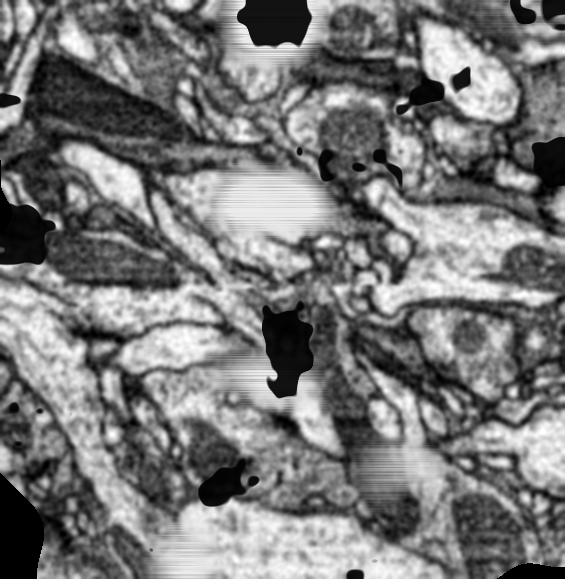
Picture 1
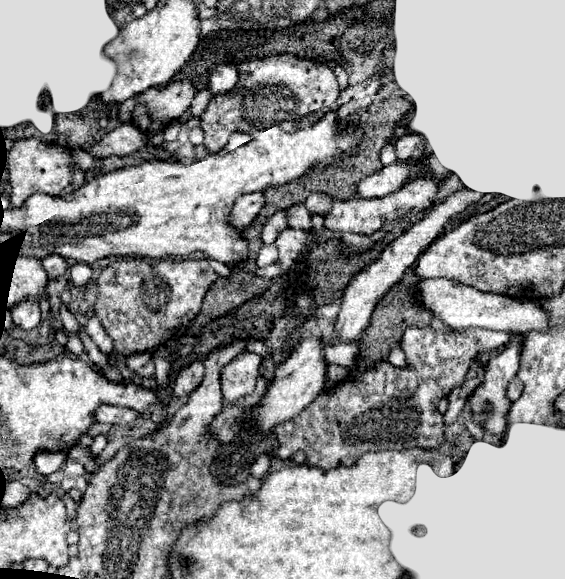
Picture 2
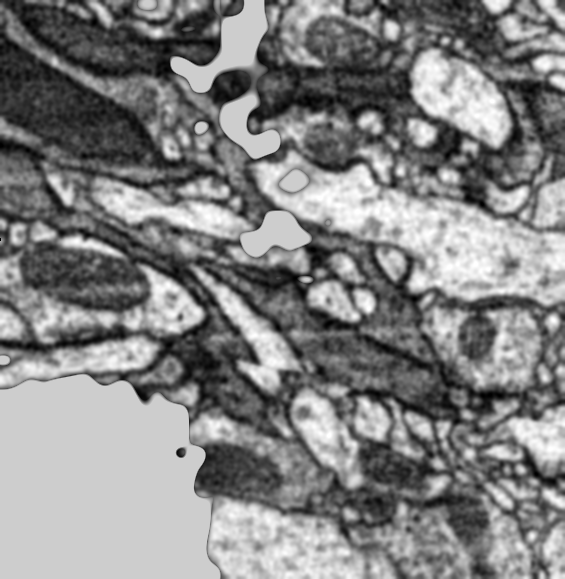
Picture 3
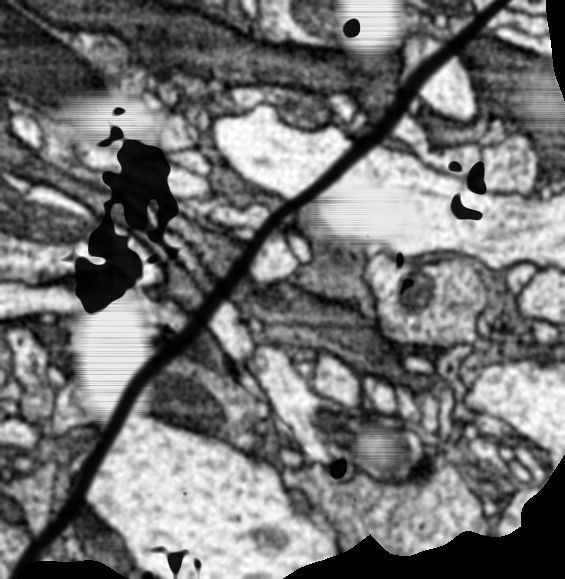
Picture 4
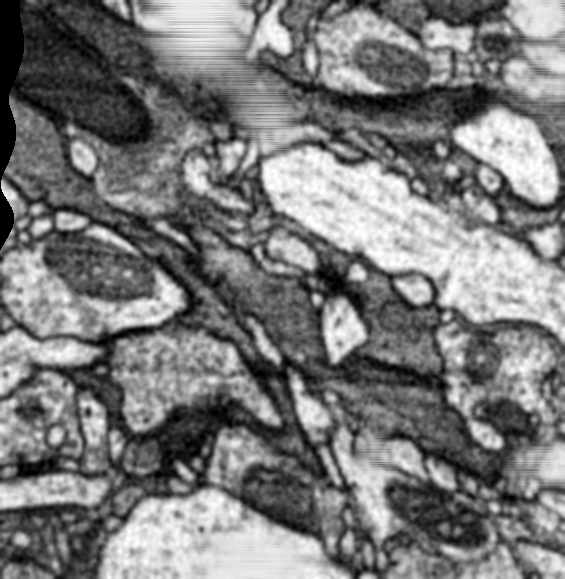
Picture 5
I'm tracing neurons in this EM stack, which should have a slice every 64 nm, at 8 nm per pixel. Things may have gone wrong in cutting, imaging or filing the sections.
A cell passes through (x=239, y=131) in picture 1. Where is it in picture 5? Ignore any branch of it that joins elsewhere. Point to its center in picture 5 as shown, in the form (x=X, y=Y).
(x=221, y=130)

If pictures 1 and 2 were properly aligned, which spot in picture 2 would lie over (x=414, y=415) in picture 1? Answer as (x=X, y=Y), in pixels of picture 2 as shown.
(x=209, y=369)

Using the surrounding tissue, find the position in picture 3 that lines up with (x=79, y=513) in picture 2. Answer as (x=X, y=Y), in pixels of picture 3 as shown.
(x=530, y=550)

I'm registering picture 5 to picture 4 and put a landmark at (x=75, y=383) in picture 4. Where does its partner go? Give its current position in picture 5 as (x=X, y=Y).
(x=133, y=439)

